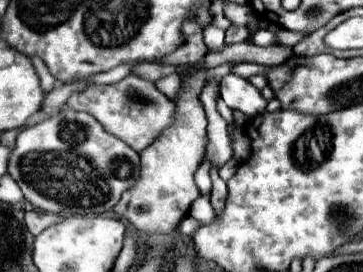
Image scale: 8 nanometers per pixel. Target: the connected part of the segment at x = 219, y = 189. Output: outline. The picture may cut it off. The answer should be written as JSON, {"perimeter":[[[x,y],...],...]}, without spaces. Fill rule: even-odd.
{"perimeter":[[[217,167],[211,169],[211,181],[213,181],[213,189],[211,189],[211,205],[215,211],[221,211],[225,205],[225,197],[227,197],[227,185],[225,181],[219,177]]]}

